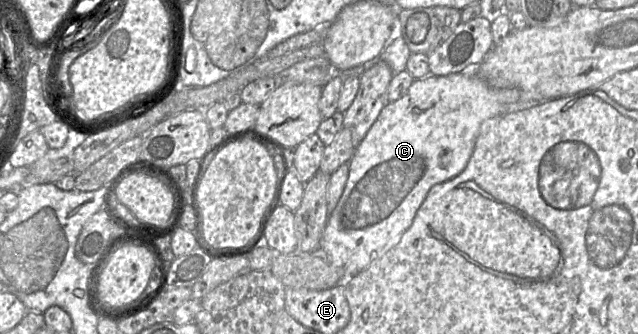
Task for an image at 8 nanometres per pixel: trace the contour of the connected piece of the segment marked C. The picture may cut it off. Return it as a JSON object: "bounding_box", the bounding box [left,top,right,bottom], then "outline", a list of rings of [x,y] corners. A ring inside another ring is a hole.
{"bounding_box":[310,72,521,280],"outline":[[[473,72],[450,74],[447,76],[428,75],[422,79],[416,79],[408,89],[408,92],[399,100],[389,102],[380,112],[377,120],[371,126],[363,140],[356,146],[350,159],[349,175],[344,191],[331,211],[320,241],[320,252],[310,254],[324,255],[332,264],[344,270],[344,280],[366,269],[374,259],[386,253],[394,247],[410,228],[413,220],[424,202],[430,189],[439,183],[445,182],[460,174],[467,166],[472,155],[481,124],[490,119],[508,113],[508,106],[519,101],[521,92],[517,88],[497,89],[489,86],[484,80],[474,75]]]}

